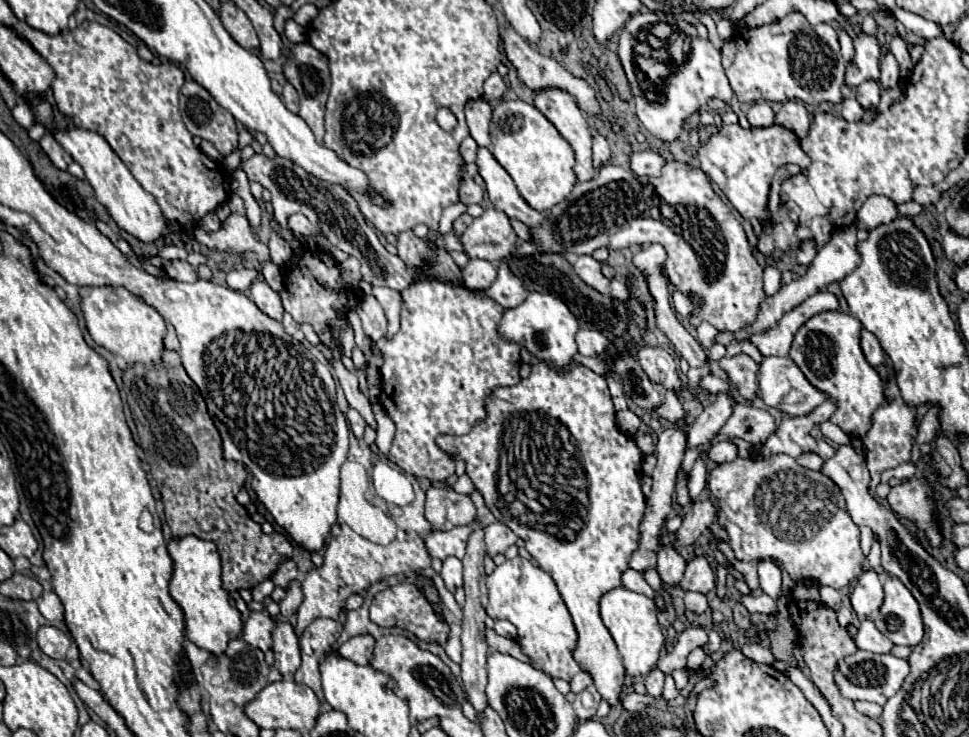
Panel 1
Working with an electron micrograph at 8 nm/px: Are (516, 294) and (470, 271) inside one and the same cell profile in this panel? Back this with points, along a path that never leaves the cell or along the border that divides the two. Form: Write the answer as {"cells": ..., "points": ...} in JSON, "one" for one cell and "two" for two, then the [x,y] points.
{"cells":"two","points":[[484,291],[485,289],[489,289],[489,287],[491,287],[491,285],[493,285],[493,283],[495,282],[495,279],[498,275],[497,265]]}

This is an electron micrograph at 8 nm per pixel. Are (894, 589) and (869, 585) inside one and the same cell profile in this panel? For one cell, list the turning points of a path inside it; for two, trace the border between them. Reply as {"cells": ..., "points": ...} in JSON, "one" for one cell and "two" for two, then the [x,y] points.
{"cells":"two","points":[[873,619],[877,616],[878,612],[880,611],[881,605],[884,601],[883,579]]}

